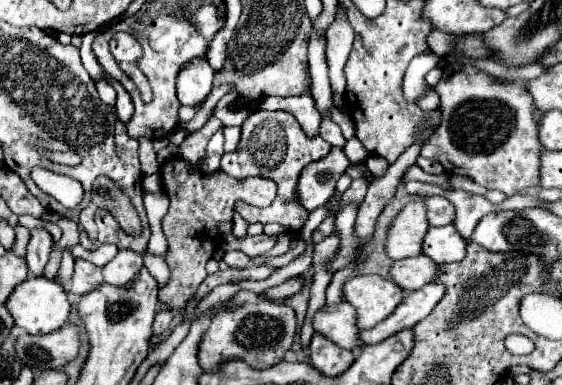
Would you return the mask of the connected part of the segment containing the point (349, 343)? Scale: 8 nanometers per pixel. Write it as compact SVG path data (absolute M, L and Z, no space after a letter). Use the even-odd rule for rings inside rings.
M345 301L339 305L321 307L313 317L313 329L315 333L325 335L325 339L343 349L353 351L357 347L363 347L359 329L355 325L355 309L349 307L349 303Z

